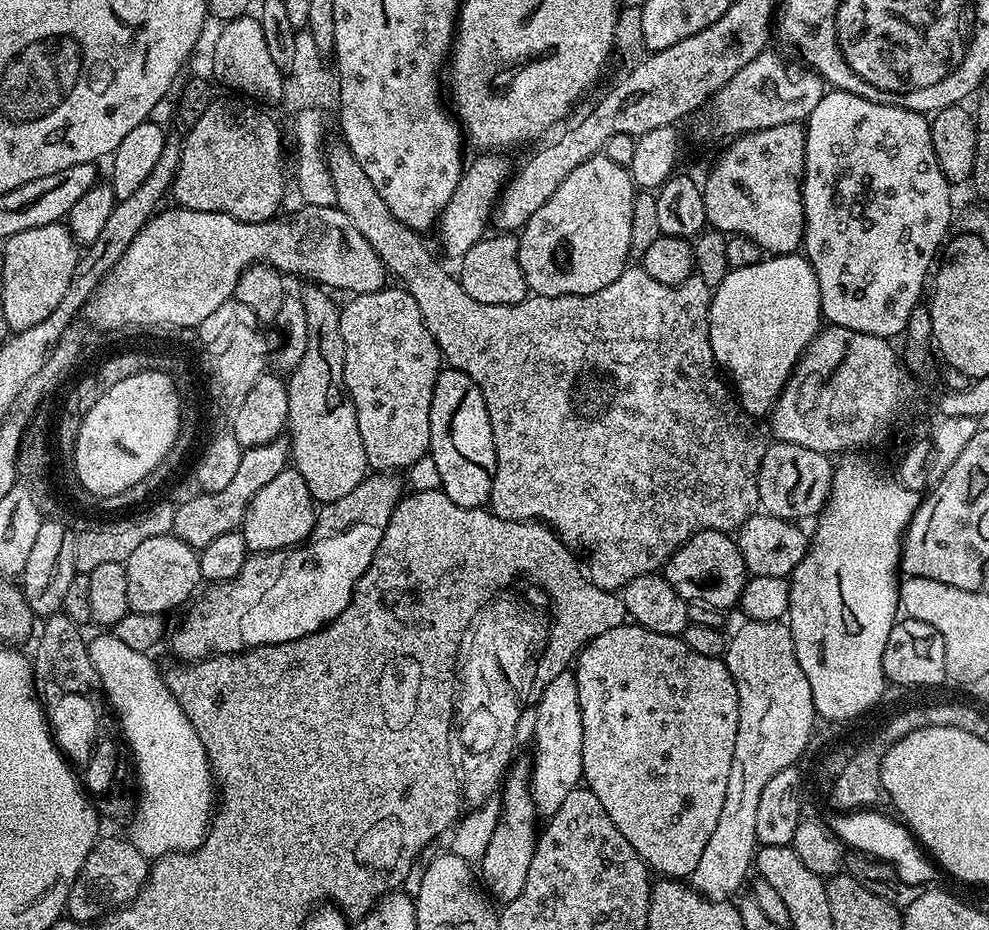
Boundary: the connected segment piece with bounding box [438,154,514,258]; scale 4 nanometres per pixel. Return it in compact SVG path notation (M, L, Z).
M480 154L473 164L471 161L465 167L464 174L438 221L440 244L444 247L446 255L453 258L464 256L466 250L470 250L470 246L484 239L490 228L492 210L513 172L513 165L508 165L504 154Z

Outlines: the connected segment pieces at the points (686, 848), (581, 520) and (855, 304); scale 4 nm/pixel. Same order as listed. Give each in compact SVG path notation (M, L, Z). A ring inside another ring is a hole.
M625 622L606 630L606 634L598 634L598 638L584 645L574 661L574 671L578 686L578 706L582 710L583 783L596 795L598 802L602 802L606 814L610 814L610 822L618 826L622 838L634 846L636 853L653 873L660 872L656 874L664 878L691 877L694 866L698 866L698 858L702 858L706 841L718 822L726 782L730 782L730 762L734 758L734 742L738 734L738 690L730 670L721 657L698 654L681 637L654 634L642 626Z
M342 138L335 139L332 141L329 139L323 145L325 166L328 167L330 181L334 184L334 198L336 199L334 207L342 210L342 214L346 214L346 218L350 218L350 222L354 222L354 227L358 229L358 234L362 234L362 238L366 238L366 242L370 242L370 246L374 246L378 258L382 258L384 267L388 269L393 277L397 276L400 279L397 281L410 293L414 298L414 302L418 302L418 310L422 310L422 318L426 322L430 334L436 340L436 344L440 347L441 357L451 367L466 373L476 383L478 390L482 390L482 398L486 402L486 414L490 414L490 426L494 434L494 450L496 451L496 473L492 479L492 499L490 501L490 510L495 516L503 520L535 520L541 524L548 525L560 537L561 542L572 549L573 553L583 561L586 565L586 575L588 579L594 582L594 586L598 586L607 592L622 590L631 580L638 578L642 574L650 574L651 572L659 573L664 565L668 563L668 559L694 534L698 534L702 530L710 530L711 528L719 532L732 534L752 517L757 511L760 502L758 498L758 470L760 469L762 454L764 453L766 444L765 441L760 441L759 430L752 425L755 423L750 419L748 413L740 407L733 389L726 383L725 377L722 375L721 369L718 367L712 353L712 347L710 346L710 306L712 305L713 289L709 288L706 282L702 282L700 276L693 274L680 284L666 286L662 282L654 282L654 278L650 278L650 274L646 274L643 267L636 266L635 268L635 266L629 266L625 268L621 276L614 278L614 282L610 282L610 286L602 286L602 290L598 290L594 294L582 294L581 296L537 296L529 294L525 300L517 304L487 304L486 302L478 302L474 298L470 298L470 294L466 294L466 290L462 290L459 279L453 273L451 276L432 257L431 250L424 245L425 237L421 233L413 232L412 229L407 228L402 222L398 222L398 218L394 218L394 214L390 214L390 206L386 206L386 202L382 202L382 194L378 194L378 190L374 190L374 182L370 182L366 170L362 170L362 165L358 162L358 158L354 158L354 150L350 150L350 146Z
M828 90L825 91L822 102L818 102L818 106L814 106L814 110L808 116L804 128L804 141L806 142L806 158L804 159L804 181L802 182L802 206L804 207L802 252L808 257L814 274L818 278L821 317L829 325L837 324L846 330L854 330L862 334L874 334L885 338L893 338L892 336L898 335L899 332L901 335L907 329L911 312L921 303L920 295L923 292L925 295L926 281L929 279L934 268L934 261L937 259L936 251L939 248L941 251L942 245L949 235L948 227L952 224L953 189L938 166L938 158L934 154L932 126L929 117L923 112L870 102L866 96L850 94L843 90Z

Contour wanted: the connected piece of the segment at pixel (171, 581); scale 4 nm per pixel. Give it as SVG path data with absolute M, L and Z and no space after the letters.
M174 534L146 538L146 542L135 548L123 566L126 570L126 602L131 611L142 614L159 616L169 614L175 608L183 609L202 584L197 549Z

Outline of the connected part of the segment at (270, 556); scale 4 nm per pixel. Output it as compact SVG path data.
M283 551L251 553L234 578L203 587L191 601L172 638L169 637L173 652L182 658L181 661L199 662L211 655L235 655L243 651L239 623L243 615L247 615L263 594L274 586L287 561Z

